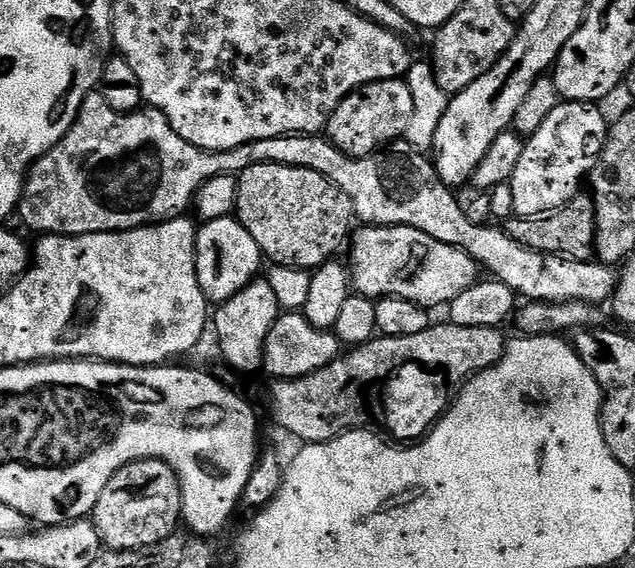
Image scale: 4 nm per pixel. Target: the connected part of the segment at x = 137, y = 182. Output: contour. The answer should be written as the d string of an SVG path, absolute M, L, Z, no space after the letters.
M100 92L89 94L84 100L84 104L80 108L80 112L76 116L76 120L72 124L72 128L64 135L57 144L52 147L43 158L39 158L30 168L30 173L26 176L26 182L22 185L22 198L18 202L16 211L17 217L22 217L22 222L30 230L35 230L35 235L45 236L48 234L71 234L72 236L80 236L81 234L99 234L100 232L116 232L117 230L135 230L138 226L156 226L159 222L170 222L173 218L181 218L191 209L193 200L198 195L199 188L202 187L208 180L212 180L221 174L239 175L242 171L252 168L256 164L280 164L281 166L295 166L296 168L304 168L312 172L320 172L320 176L328 179L336 188L340 188L340 192L344 192L344 196L348 196L348 200L352 200L352 208L354 209L354 217L359 223L367 226L407 226L408 228L416 228L420 232L424 232L428 236L432 236L432 240L440 240L440 244L452 244L456 248L465 250L467 254L471 254L474 261L479 263L483 271L491 270L493 277L499 282L508 284L508 288L512 288L512 292L519 299L529 300L531 302L592 302L602 304L611 297L614 293L616 274L611 267L601 264L595 264L593 261L575 262L572 258L563 258L561 254L542 254L538 250L530 250L527 246L521 246L516 240L512 240L512 236L506 233L505 229L498 224L487 224L477 226L472 224L472 220L468 220L466 215L466 207L460 201L451 187L445 186L443 182L438 181L438 172L434 169L434 163L425 153L417 151L412 144L405 140L391 142L389 146L377 150L375 154L369 154L363 158L353 158L344 152L340 152L340 148L336 148L329 140L321 133L317 134L285 134L284 136L276 136L268 140L256 140L244 144L240 148L232 148L231 150L201 150L192 144L188 144L188 140L184 140L172 128L172 124L168 124L168 120L160 111L153 108L139 108L133 114L121 114L112 108L108 108L108 100L104 100L104 96Z

